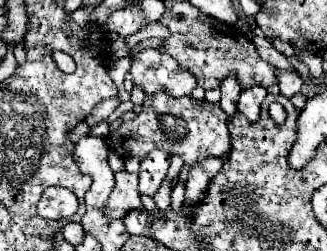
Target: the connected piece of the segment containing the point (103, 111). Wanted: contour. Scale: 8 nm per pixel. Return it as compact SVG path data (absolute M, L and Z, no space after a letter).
M112 96L112 98L104 100L100 106L96 106L96 114L90 114L88 116L88 126L94 126L94 124L106 120L116 110L118 104L120 104L120 98L118 96Z

